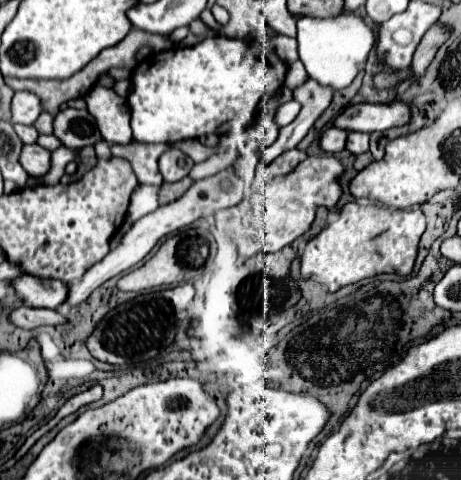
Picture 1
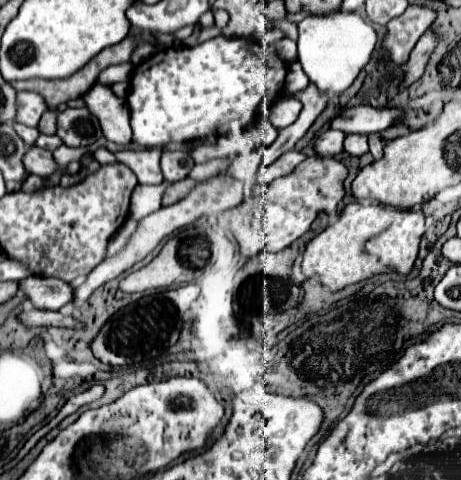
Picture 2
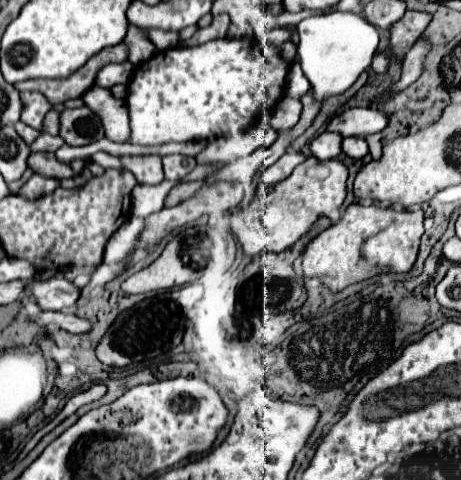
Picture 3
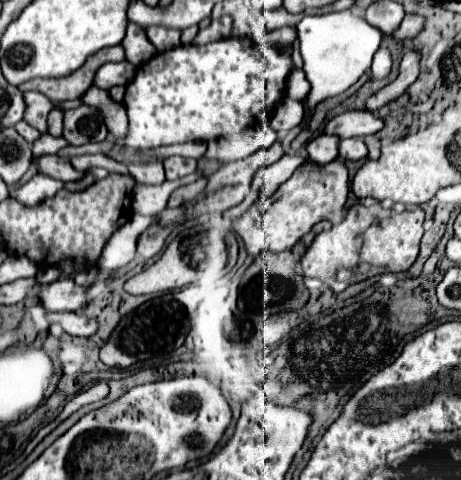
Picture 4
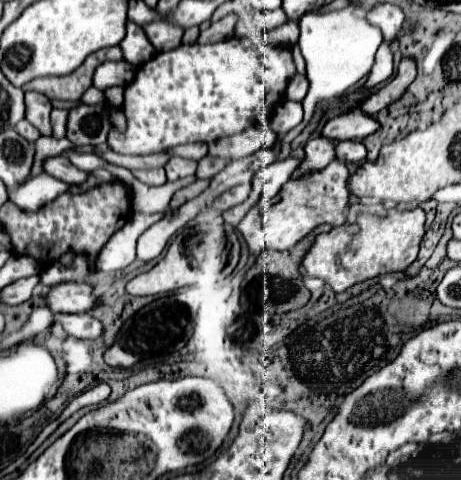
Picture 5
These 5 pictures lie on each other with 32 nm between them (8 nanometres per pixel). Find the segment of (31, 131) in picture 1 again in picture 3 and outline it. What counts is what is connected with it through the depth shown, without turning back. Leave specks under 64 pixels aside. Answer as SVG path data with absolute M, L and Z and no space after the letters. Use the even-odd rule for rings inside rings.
M16 122L16 124L14 124L14 128L16 128L16 132L20 134L20 138L22 138L22 140L26 140L26 144L32 144L32 142L40 136L40 130L30 128L30 126L22 124L22 122Z

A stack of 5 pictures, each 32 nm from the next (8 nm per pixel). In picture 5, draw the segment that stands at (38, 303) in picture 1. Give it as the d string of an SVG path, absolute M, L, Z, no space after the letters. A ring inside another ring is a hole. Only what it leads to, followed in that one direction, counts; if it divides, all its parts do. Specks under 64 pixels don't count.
M60 282L50 288L46 294L46 304L52 312L80 314L96 306L96 296L92 296L90 284L78 282Z

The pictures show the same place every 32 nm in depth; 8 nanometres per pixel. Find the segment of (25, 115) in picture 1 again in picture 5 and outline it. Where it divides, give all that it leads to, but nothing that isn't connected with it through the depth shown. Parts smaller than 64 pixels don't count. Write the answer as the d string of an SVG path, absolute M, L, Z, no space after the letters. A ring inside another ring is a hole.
M26 92L26 120L40 130L40 134L50 136L50 110L52 104L44 94L38 92Z

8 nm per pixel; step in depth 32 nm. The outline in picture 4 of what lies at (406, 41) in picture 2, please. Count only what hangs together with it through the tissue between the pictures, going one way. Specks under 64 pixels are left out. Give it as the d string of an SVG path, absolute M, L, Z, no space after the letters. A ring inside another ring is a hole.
M406 14L404 20L400 22L400 26L394 30L392 38L394 38L398 44L402 44L404 40L412 40L412 38L424 28L424 22L426 22L424 16L418 16L418 14Z

